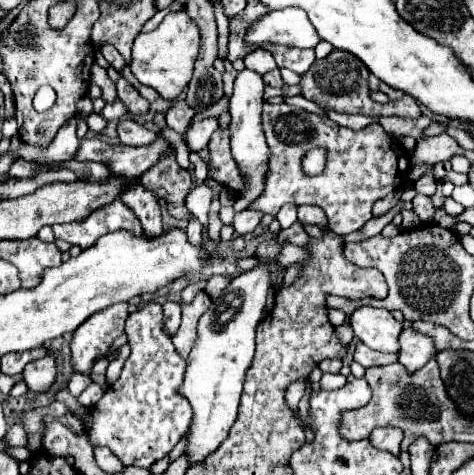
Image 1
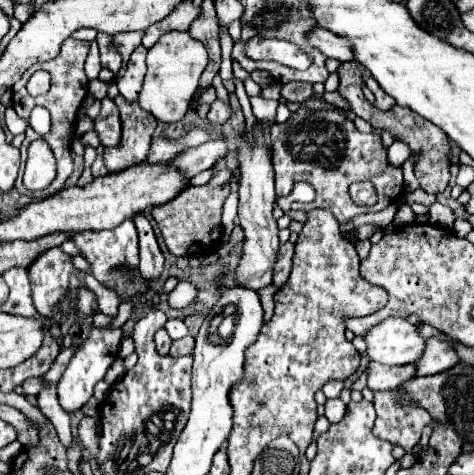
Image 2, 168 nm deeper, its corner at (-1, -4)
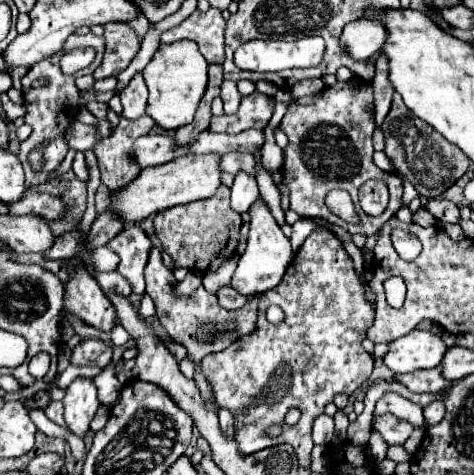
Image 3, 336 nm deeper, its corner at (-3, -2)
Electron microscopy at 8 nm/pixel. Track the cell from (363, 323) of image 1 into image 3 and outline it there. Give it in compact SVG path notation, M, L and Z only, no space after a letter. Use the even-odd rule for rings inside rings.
M413 329L405 337L389 343L389 353L385 355L385 365L395 373L413 373L419 369L439 367L447 345L439 335L431 331Z

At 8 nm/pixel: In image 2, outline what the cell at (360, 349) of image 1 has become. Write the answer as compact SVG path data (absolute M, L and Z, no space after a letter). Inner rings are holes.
M369 361L367 367L367 385L371 391L387 391L403 381L411 379L415 375L415 365L401 365L401 367L389 367L381 365L377 361Z

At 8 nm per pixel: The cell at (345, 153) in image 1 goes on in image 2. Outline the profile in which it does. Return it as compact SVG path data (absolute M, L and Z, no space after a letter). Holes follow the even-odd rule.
M297 109L285 123L271 123L269 125L271 141L273 141L273 165L275 165L275 191L277 199L291 193L291 185L295 181L309 181L317 197L313 203L293 203L293 211L297 209L315 209L323 207L329 209L335 219L345 225L359 213L381 211L391 205L403 193L403 171L395 167L387 159L387 147L379 135L361 133L353 121L349 121L339 111L311 111L311 109ZM357 181L371 181L379 201L371 207L353 203L349 195L349 185Z

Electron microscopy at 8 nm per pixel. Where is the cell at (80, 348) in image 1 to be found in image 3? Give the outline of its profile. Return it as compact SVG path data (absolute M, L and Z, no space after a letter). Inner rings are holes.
M83 377L75 379L67 387L63 405L65 405L67 429L83 439L89 431L91 419L99 409L99 399L97 399L97 389L93 385L93 379L83 379Z

